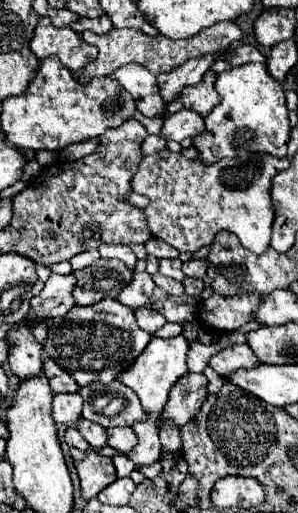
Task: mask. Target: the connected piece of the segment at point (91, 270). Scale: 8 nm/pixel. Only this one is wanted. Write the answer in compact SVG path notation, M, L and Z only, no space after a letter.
M99 258L85 270L77 270L77 286L75 286L75 302L79 306L97 304L103 298L117 298L119 292L133 278L133 270L127 268L121 260L105 260Z

